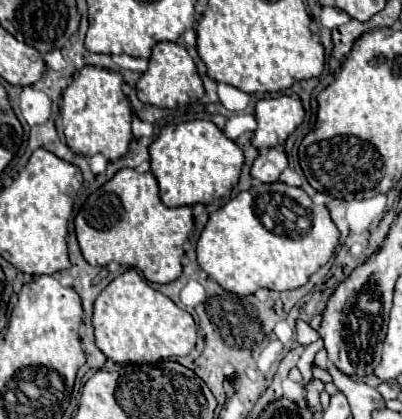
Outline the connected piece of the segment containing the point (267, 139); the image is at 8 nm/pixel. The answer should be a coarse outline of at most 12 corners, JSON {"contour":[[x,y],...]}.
{"contour":[[294,96],[256,104],[252,144],[264,150],[284,144],[302,124]]}

